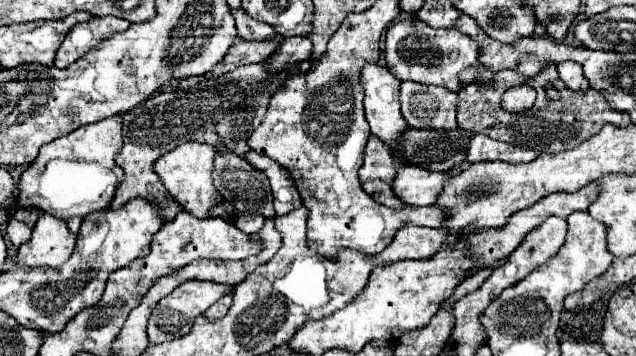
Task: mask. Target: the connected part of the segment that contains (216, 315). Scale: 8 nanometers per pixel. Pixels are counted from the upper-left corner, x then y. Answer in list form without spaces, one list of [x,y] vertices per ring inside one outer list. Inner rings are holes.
[[[226,295],[226,297],[222,297],[218,303],[214,303],[214,305],[212,305],[204,315],[206,315],[210,321],[222,319],[222,317],[228,313],[230,305],[232,305],[232,295]]]

